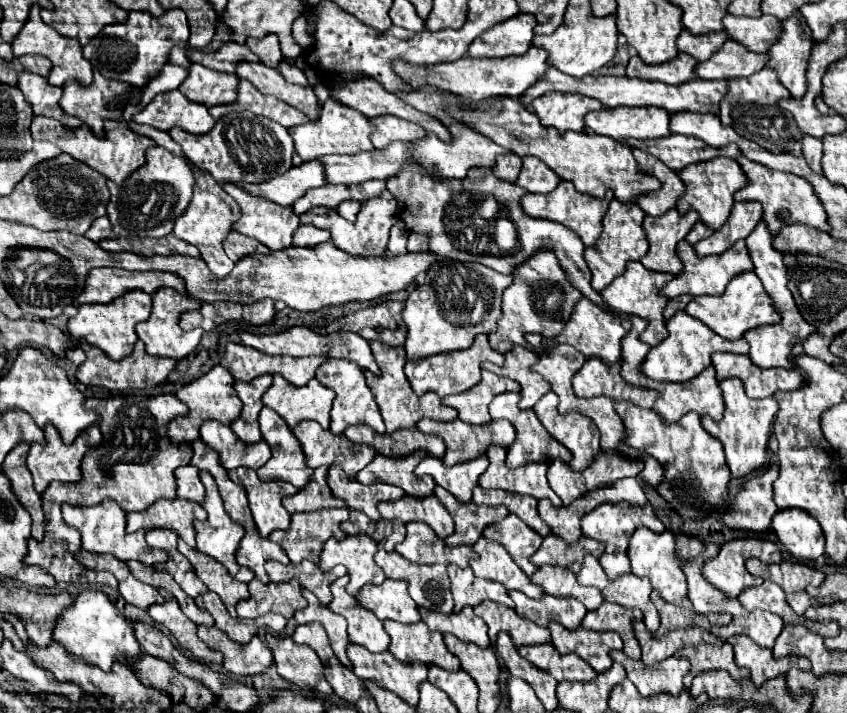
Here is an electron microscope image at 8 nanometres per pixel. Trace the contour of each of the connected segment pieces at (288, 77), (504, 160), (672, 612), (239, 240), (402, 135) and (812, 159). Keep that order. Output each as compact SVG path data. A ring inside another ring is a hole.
M285 58L279 62L279 72L281 72L283 78L290 83L311 86L306 78L304 70L291 64L291 62L287 62Z
M511 152L499 154L499 156L497 156L497 164L493 166L493 172L495 172L495 176L499 176L501 180L511 180L511 182L515 182L517 176L519 176L521 164L523 164L523 162L519 160L519 156L511 156Z
M653 590L651 600L653 600L653 604L657 606L659 616L661 616L661 626L659 626L659 630L655 632L655 636L663 636L663 634L667 634L669 630L685 628L685 626L691 626L691 624L697 624L697 626L709 630L709 628L715 624L715 620L717 620L715 614L705 614L705 616L703 616L703 614L699 614L699 612L695 614L695 612L689 610L689 608L679 608L679 606L675 606L675 604L667 604L657 590Z
M231 232L225 242L223 242L223 248L225 248L225 254L233 260L233 262L239 262L241 258L253 254L253 252L269 252L269 248L265 244L261 244L259 240L255 238L249 238L249 236L243 236L239 232Z
M377 116L371 120L375 124L375 132L371 134L371 142L375 148L385 148L395 140L411 142L425 136L425 130L407 120L399 120L397 116Z
M803 136L803 158L815 172L821 172L821 140L819 138Z

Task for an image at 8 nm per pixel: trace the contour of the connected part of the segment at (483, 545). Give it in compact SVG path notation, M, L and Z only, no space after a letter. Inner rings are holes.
M481 536L473 544L473 550L477 558L471 560L469 566L475 576L501 582L507 590L519 590L529 598L539 600L543 596L543 588L529 580L529 576L513 562L509 552L499 542L491 542Z

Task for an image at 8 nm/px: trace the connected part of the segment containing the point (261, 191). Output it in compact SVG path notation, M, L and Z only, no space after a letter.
M311 160L311 162L303 162L301 166L291 166L285 174L275 176L273 180L259 182L259 184L239 182L237 186L243 188L245 192L253 194L253 196L267 198L275 204L293 206L293 202L297 198L305 196L305 192L309 188L317 188L317 186L323 186L323 184L325 184L323 166L317 160Z

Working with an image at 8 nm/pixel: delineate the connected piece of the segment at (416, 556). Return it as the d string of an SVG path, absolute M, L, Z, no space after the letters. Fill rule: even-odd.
M423 522L407 524L407 536L395 552L415 564L431 564L431 528Z

